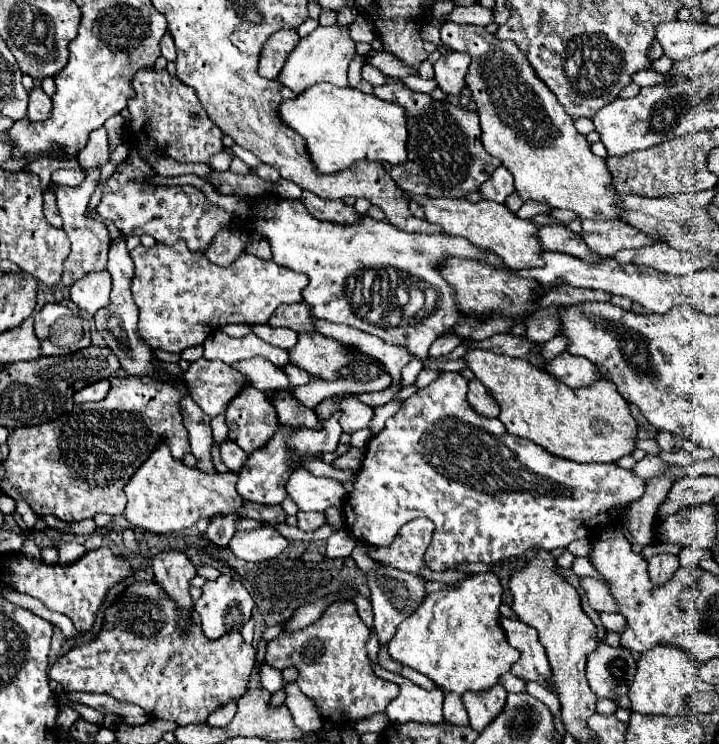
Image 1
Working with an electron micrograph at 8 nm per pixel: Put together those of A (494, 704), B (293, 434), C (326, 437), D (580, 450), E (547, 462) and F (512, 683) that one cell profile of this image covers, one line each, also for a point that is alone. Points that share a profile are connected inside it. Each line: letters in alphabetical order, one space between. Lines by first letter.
A
B C
D
E
F

